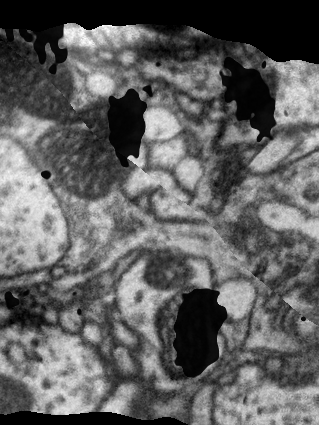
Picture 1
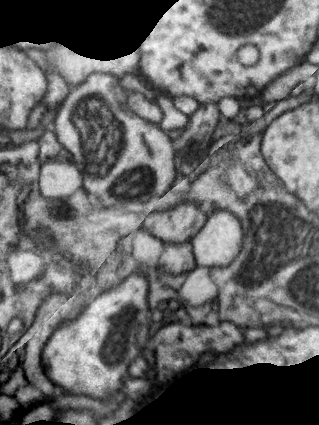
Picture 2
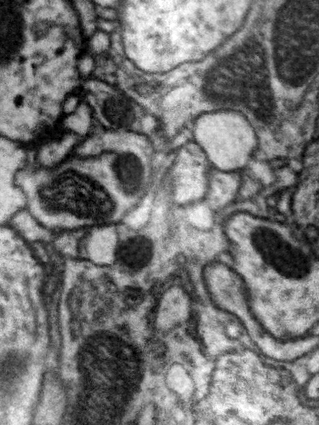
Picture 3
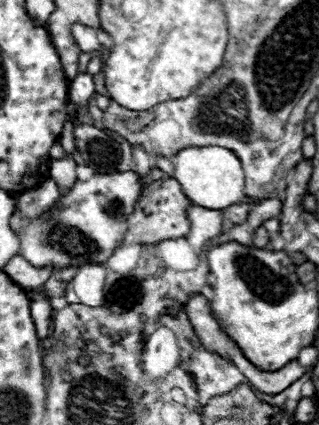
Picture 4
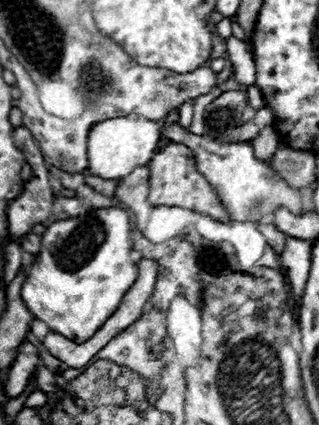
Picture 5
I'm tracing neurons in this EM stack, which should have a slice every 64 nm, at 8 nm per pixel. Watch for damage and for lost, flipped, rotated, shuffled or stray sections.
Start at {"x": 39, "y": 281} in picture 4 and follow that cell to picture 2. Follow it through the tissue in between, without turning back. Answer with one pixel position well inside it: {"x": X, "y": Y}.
{"x": 57, "y": 91}

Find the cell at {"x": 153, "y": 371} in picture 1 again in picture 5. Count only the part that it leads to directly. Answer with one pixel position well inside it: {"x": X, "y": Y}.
{"x": 246, "y": 186}

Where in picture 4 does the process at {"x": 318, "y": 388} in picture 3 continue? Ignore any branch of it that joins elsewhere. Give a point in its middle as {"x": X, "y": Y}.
{"x": 306, "y": 411}

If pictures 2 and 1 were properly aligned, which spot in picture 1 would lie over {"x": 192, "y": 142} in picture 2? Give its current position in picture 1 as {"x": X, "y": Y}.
{"x": 97, "y": 291}

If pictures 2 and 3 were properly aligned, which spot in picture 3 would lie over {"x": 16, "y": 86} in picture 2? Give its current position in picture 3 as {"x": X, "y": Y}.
{"x": 3, "y": 260}

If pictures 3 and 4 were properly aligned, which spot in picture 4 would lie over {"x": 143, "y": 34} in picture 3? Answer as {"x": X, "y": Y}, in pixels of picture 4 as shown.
{"x": 124, "y": 74}

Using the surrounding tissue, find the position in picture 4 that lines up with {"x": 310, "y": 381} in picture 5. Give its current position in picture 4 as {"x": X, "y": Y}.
{"x": 37, "y": 424}

